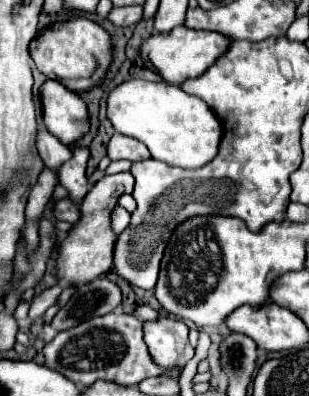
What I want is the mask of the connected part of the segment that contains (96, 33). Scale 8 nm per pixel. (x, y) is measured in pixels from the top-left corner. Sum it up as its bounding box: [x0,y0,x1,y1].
[30,17,112,91]

